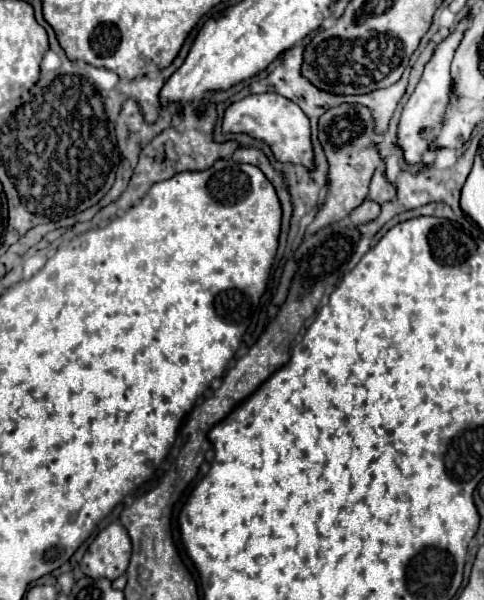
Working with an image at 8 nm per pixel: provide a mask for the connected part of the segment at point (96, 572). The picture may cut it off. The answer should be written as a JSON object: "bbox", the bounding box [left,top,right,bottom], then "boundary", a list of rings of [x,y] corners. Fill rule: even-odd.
{"bbox":[79,523,131,581],"boundary":[[[121,523],[107,525],[89,545],[79,567],[87,577],[105,577],[109,581],[125,573],[131,557],[129,533]]]}

